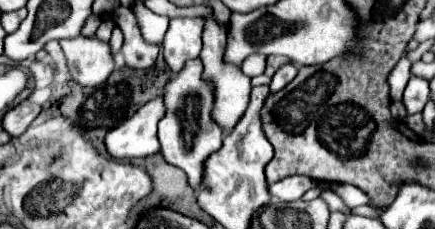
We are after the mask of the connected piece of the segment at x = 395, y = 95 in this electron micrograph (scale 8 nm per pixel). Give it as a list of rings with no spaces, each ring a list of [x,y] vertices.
[[[406,57],[400,59],[400,63],[390,71],[388,75],[388,85],[390,85],[390,99],[392,101],[400,101],[402,99],[402,93],[404,93],[404,87],[410,79],[410,61]]]

